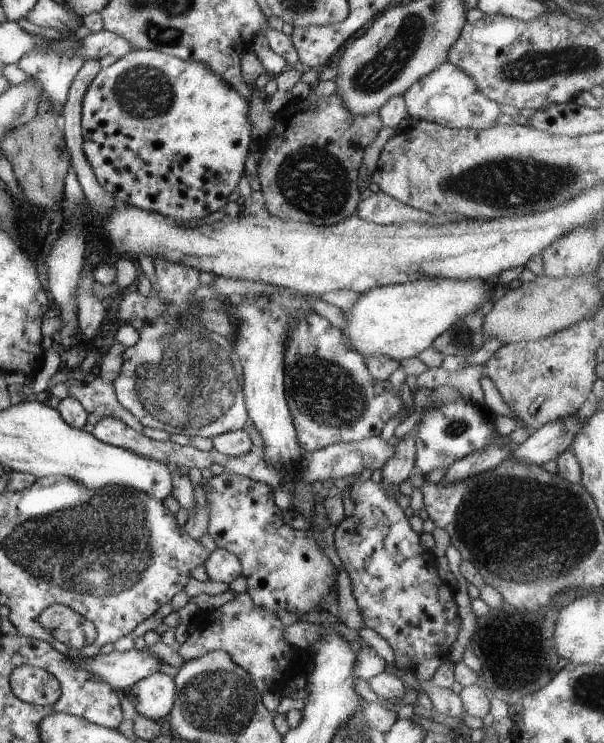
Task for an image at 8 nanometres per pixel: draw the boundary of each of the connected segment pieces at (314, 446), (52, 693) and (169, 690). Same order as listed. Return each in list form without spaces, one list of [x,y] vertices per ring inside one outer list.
[[[305,309],[289,312],[289,332],[286,334],[285,353],[285,396],[297,438],[301,448],[312,453],[335,443],[350,443],[379,436],[387,422],[404,410],[403,400],[395,394],[389,380],[375,380],[366,367],[363,357],[349,346],[341,330],[327,319]]]
[[[33,665],[15,667],[9,677],[12,693],[33,706],[51,706],[61,696],[61,686],[53,674]]]
[[[160,671],[137,681],[127,695],[134,703],[138,715],[158,721],[168,716],[176,700],[175,678]]]

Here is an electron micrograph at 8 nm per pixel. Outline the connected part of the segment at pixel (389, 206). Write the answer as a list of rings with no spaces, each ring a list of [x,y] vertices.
[[[381,191],[362,200],[358,204],[357,210],[357,216],[361,220],[378,225],[407,224],[409,221],[420,223],[434,222],[430,214],[400,203]]]

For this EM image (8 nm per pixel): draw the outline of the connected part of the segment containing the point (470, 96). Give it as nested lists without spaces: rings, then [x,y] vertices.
[[[444,62],[434,70],[434,73],[414,82],[403,96],[394,96],[377,114],[383,126],[394,130],[404,118],[410,116],[417,122],[427,121],[452,129],[482,131],[496,126],[502,115],[500,108],[496,102],[486,98],[462,70],[450,62]]]

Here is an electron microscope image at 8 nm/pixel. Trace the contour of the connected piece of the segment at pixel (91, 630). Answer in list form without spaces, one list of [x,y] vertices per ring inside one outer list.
[[[52,604],[39,615],[39,624],[70,648],[83,648],[97,638],[96,626],[69,607]]]

